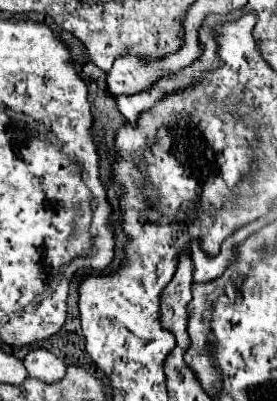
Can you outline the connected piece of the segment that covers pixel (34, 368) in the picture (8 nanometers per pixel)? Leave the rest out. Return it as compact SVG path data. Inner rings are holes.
M44 348L30 350L24 358L24 366L28 370L28 376L34 376L48 384L58 382L66 370L66 364L60 358L56 358L50 350Z

